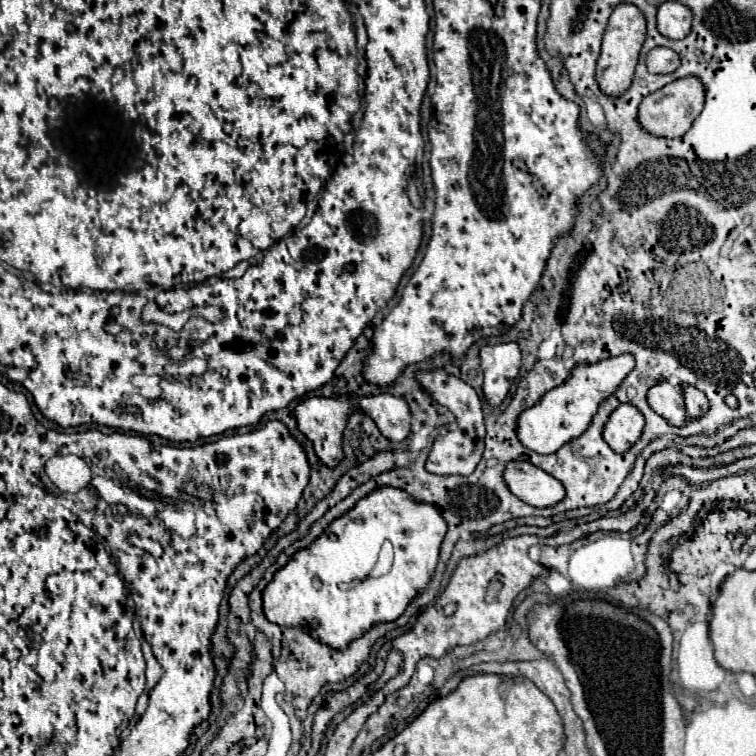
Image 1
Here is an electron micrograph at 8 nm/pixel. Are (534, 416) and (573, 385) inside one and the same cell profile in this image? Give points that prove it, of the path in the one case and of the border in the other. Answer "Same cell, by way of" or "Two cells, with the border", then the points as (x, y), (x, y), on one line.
Same cell, by way of (554, 406)

